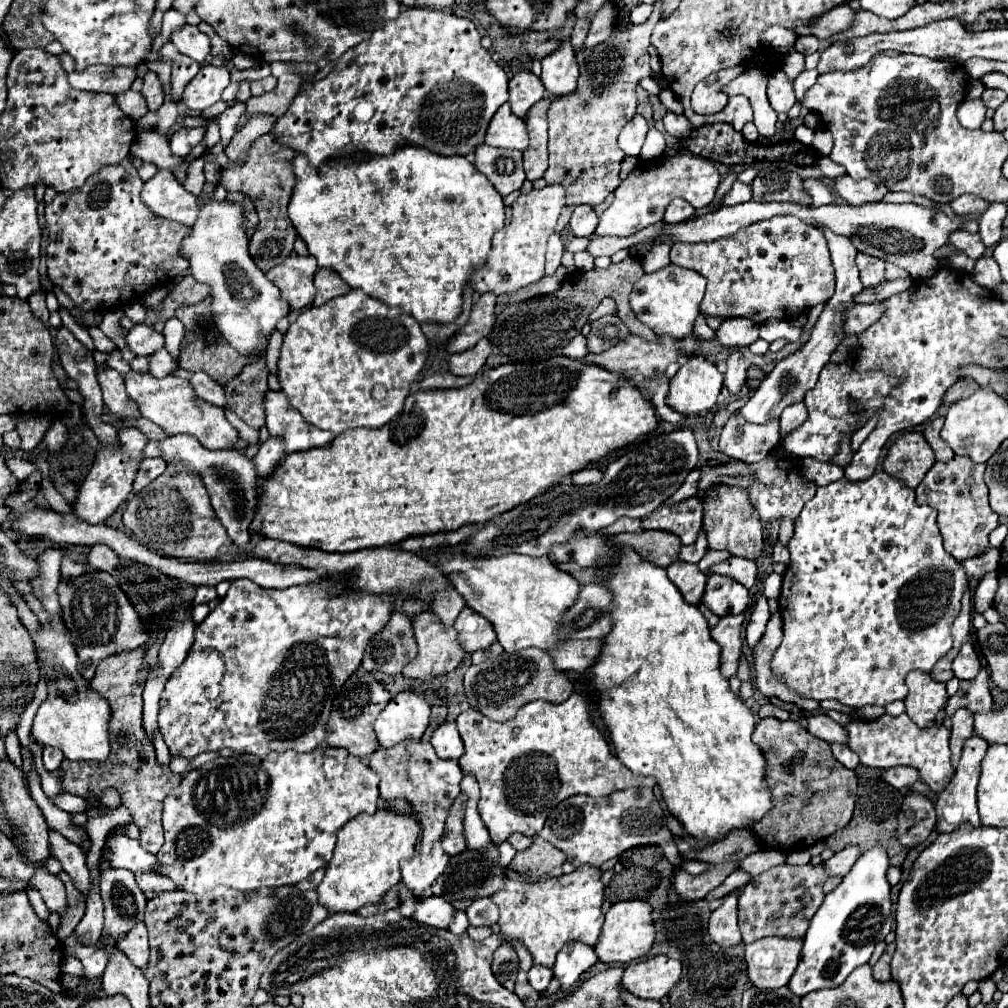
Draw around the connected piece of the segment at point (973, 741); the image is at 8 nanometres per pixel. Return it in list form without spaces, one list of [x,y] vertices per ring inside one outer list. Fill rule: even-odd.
[[[972,736],[964,742],[956,774],[950,780],[950,784],[944,788],[944,792],[938,794],[938,800],[936,800],[936,818],[938,818],[936,832],[948,834],[948,832],[958,830],[960,824],[970,824],[974,828],[982,826],[980,816],[978,816],[978,808],[976,808],[976,784],[978,784],[978,776],[980,776],[980,762],[982,762],[986,750],[988,750],[988,742],[982,740],[980,736]]]

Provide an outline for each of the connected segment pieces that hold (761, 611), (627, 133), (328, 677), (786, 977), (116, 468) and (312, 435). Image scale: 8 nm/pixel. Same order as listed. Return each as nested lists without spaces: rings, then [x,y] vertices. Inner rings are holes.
[[[760,596],[758,602],[752,608],[752,614],[750,614],[750,620],[748,620],[748,626],[746,626],[746,642],[748,642],[748,646],[754,646],[760,640],[760,636],[764,634],[768,618],[770,618],[768,602],[766,602],[764,596]]]
[[[636,114],[620,132],[620,148],[626,156],[638,156],[648,132],[648,122],[644,116]]]
[[[246,578],[232,580],[228,594],[204,618],[204,622],[196,626],[196,640],[194,640],[186,660],[172,672],[172,676],[166,682],[166,688],[160,696],[158,726],[160,726],[160,732],[162,732],[170,752],[194,758],[200,752],[216,752],[222,748],[232,748],[234,752],[256,754],[256,756],[266,756],[268,752],[286,752],[286,750],[310,752],[310,750],[318,748],[326,738],[326,724],[328,724],[328,718],[332,712],[334,696],[338,694],[342,684],[350,678],[350,674],[354,674],[356,668],[360,666],[364,648],[370,642],[370,638],[384,628],[384,624],[390,618],[390,612],[394,608],[394,600],[396,600],[396,596],[388,596],[388,594],[372,596],[372,594],[366,594],[360,590],[346,590],[346,596],[342,596],[342,598],[328,598],[326,590],[314,588],[314,584],[310,588],[290,586],[284,590],[266,590],[266,588],[260,588],[258,584],[254,584]]]
[[[778,936],[746,944],[746,968],[750,982],[764,990],[786,986],[798,968],[800,952],[802,940]]]
[[[124,428],[122,432],[118,432],[118,440],[122,442],[124,450],[116,452],[108,446],[100,446],[96,462],[90,468],[84,484],[80,486],[80,494],[78,494],[78,500],[74,504],[74,516],[88,522],[88,524],[104,522],[112,512],[116,512],[116,508],[122,502],[126,502],[128,494],[132,492],[136,468],[142,462],[142,450],[148,444],[148,438],[138,428]]]
[[[284,392],[266,394],[266,428],[274,436],[280,436],[290,452],[304,452],[310,448],[326,448],[332,442],[332,434],[308,424],[302,414],[288,402]]]

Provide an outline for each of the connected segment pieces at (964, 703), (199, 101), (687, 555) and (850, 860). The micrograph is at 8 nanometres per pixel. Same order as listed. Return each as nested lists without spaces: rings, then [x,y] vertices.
[[[982,668],[976,678],[960,682],[960,688],[952,698],[952,702],[956,702],[956,708],[968,708],[970,712],[990,712],[992,696],[988,682],[990,674],[986,668]]]
[[[206,64],[190,80],[184,90],[184,106],[190,110],[204,110],[222,98],[224,88],[230,84],[230,70]]]
[[[702,528],[702,530],[700,530],[700,534],[698,534],[696,544],[680,550],[680,560],[696,564],[696,562],[706,554],[706,550],[708,550],[708,540],[706,540],[706,532],[704,532],[704,528]]]
[[[846,846],[844,850],[836,852],[830,860],[824,862],[824,870],[828,872],[828,876],[842,876],[844,878],[852,870],[858,856],[860,856],[860,850],[856,846]]]

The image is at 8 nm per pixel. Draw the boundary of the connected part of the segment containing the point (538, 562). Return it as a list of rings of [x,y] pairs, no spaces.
[[[466,542],[456,546],[432,546],[430,550],[422,548],[416,554],[426,556],[446,574],[468,608],[490,620],[498,634],[498,642],[506,652],[520,652],[524,648],[550,650],[558,642],[558,616],[574,604],[580,592],[578,580],[572,574],[558,570],[546,556],[470,556],[466,552]]]

